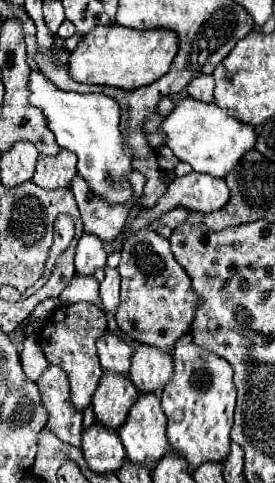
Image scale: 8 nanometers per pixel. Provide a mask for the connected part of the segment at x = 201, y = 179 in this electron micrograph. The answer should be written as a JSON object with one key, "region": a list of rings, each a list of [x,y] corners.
{"region":[[[191,172],[187,176],[181,176],[181,178],[175,178],[171,184],[169,184],[169,190],[163,198],[159,198],[157,206],[151,208],[151,210],[145,210],[141,212],[131,228],[127,230],[127,234],[135,232],[139,226],[145,226],[151,222],[151,218],[159,216],[159,214],[165,214],[169,212],[171,208],[175,206],[183,206],[183,208],[189,208],[189,210],[199,210],[203,214],[209,214],[209,212],[217,212],[221,210],[229,200],[229,188],[225,184],[223,178],[213,178],[209,174],[197,174],[197,172]]]}

